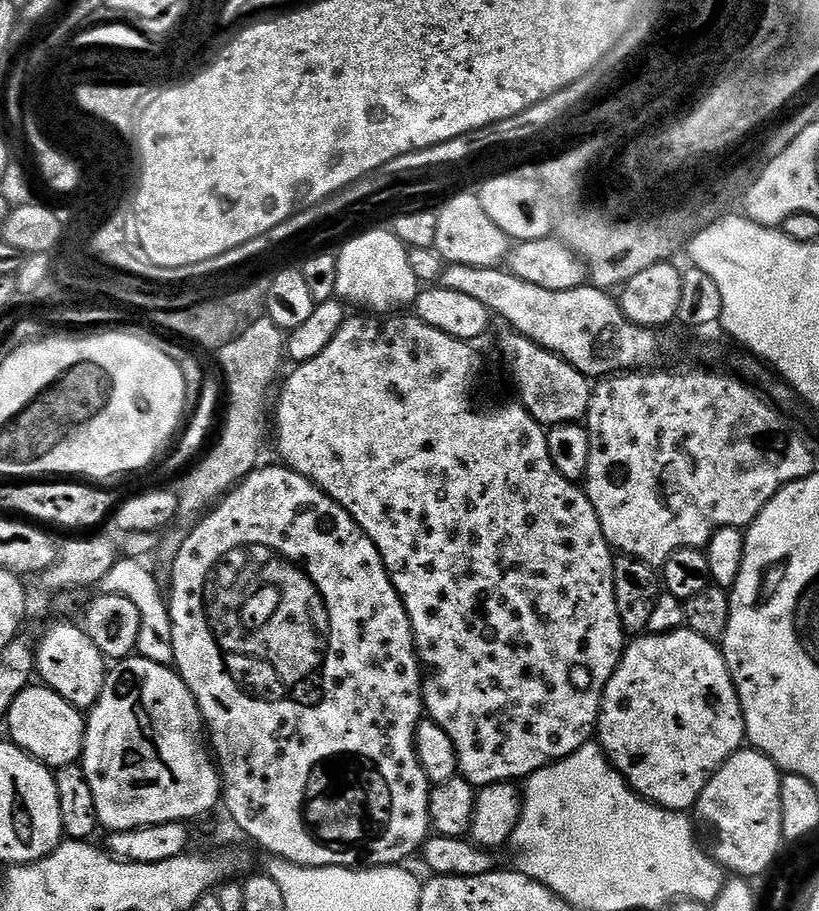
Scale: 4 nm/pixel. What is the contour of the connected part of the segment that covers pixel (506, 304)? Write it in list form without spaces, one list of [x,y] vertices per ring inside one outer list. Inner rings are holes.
[[[450,264],[443,269],[445,272],[440,276],[439,287],[446,292],[466,294],[466,298],[474,298],[474,302],[482,302],[482,306],[488,308],[493,317],[501,316],[507,327],[516,333],[520,333],[528,340],[539,344],[548,352],[560,356],[570,366],[581,371],[586,368],[590,360],[590,328],[596,328],[598,318],[616,318],[618,314],[624,314],[620,308],[617,297],[607,291],[593,286],[581,286],[570,290],[546,290],[534,282],[526,282],[522,278],[506,271],[503,267],[479,268],[478,266],[466,266],[465,264]]]

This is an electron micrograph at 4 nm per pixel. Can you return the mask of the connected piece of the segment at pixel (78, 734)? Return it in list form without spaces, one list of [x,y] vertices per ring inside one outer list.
[[[28,686],[14,698],[6,717],[8,728],[12,731],[10,740],[35,760],[59,770],[83,757],[86,720],[81,709],[66,702],[66,698],[58,695],[53,688],[39,687]]]

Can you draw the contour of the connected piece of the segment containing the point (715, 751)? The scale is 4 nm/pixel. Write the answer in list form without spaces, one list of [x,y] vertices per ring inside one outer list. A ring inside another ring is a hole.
[[[683,626],[677,628],[677,632],[664,632],[661,636],[641,634],[625,647],[624,655],[620,657],[620,665],[614,670],[614,674],[606,686],[604,697],[600,703],[598,743],[604,749],[604,754],[607,756],[608,761],[611,762],[613,768],[623,776],[624,781],[627,782],[637,796],[643,796],[645,800],[651,800],[659,808],[667,808],[669,812],[687,813],[689,811],[688,808],[695,809],[699,805],[702,790],[712,781],[713,774],[734,753],[741,751],[742,745],[746,740],[746,733],[744,730],[742,706],[740,705],[740,699],[736,693],[730,670],[724,661],[723,651],[713,641],[702,638],[702,634],[694,634],[689,628]]]

